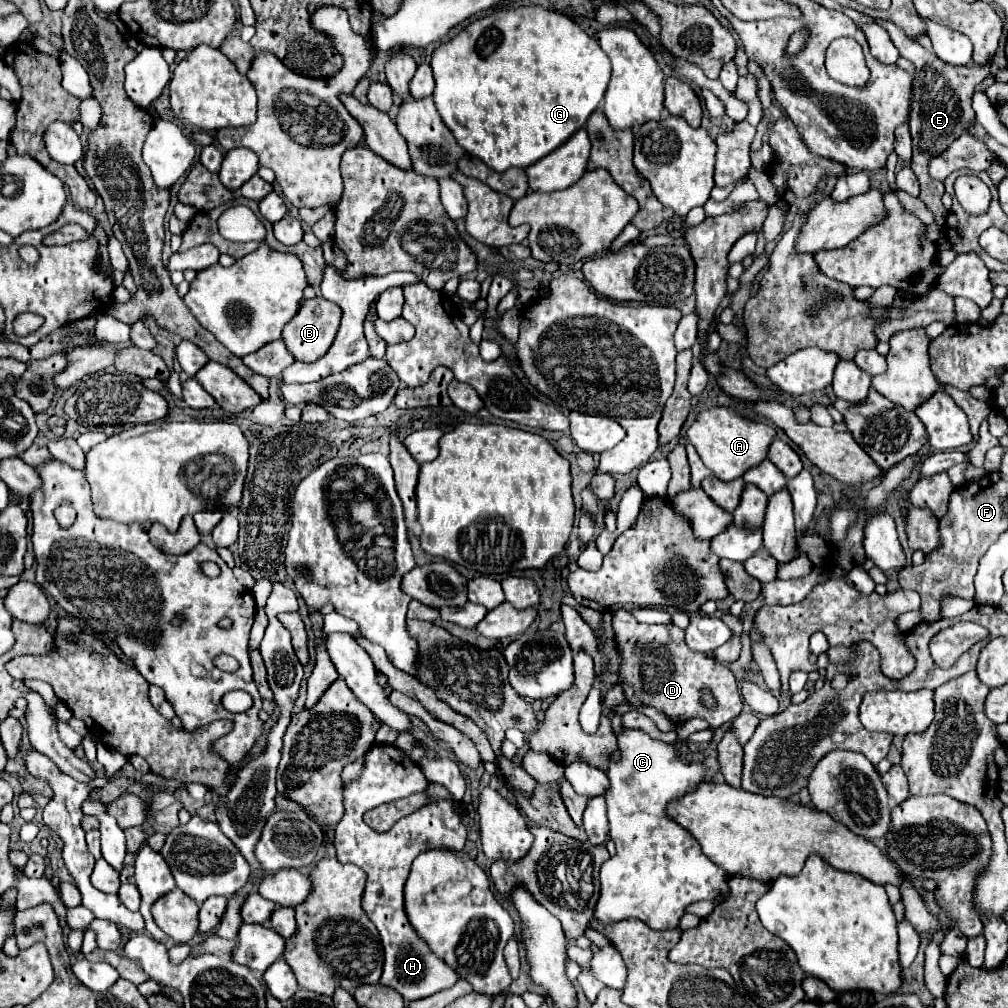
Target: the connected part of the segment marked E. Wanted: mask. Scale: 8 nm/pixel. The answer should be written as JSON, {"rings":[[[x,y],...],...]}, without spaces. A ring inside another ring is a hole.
{"rings":[[[878,19],[876,23],[880,23],[890,33],[890,39],[898,47],[900,55],[906,57],[908,61],[912,61],[916,67],[914,83],[912,83],[912,111],[908,117],[912,143],[914,143],[912,171],[920,179],[920,189],[922,189],[920,199],[932,211],[934,223],[944,225],[944,219],[948,215],[948,211],[944,209],[944,205],[940,201],[944,195],[944,185],[940,181],[931,179],[928,174],[928,161],[932,157],[940,155],[940,151],[946,151],[960,135],[964,135],[972,127],[972,123],[976,119],[976,113],[972,109],[972,95],[976,91],[976,85],[982,83],[986,75],[990,75],[990,65],[986,65],[986,67],[952,67],[948,63],[942,63],[932,51],[926,51],[924,47],[920,47],[914,39],[906,37],[904,31],[900,31],[892,21]]]}

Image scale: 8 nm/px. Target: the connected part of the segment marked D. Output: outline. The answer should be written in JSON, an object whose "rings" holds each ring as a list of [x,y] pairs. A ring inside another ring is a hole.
{"rings":[[[618,609],[612,617],[612,629],[616,635],[616,647],[622,657],[622,663],[618,671],[620,681],[604,695],[604,705],[608,709],[620,703],[628,703],[624,695],[624,687],[632,687],[644,707],[654,707],[662,711],[676,725],[688,719],[700,717],[708,721],[710,729],[716,729],[742,713],[744,703],[738,693],[736,675],[724,663],[714,661],[712,655],[692,651],[686,645],[684,633],[680,635],[680,631],[674,625],[666,625],[666,627],[646,625],[646,623],[636,621],[632,613]],[[658,647],[660,651],[654,651]],[[702,687],[710,687],[710,691],[714,693],[718,701],[718,707],[714,711],[704,709],[700,705]]]}

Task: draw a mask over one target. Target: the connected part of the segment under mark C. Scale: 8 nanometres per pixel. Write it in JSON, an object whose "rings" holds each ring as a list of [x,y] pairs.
{"rings":[[[622,729],[618,749],[622,759],[610,765],[610,789],[604,795],[616,855],[600,869],[600,899],[594,915],[600,923],[636,917],[652,929],[674,929],[688,905],[728,895],[728,875],[702,855],[698,841],[684,827],[664,815],[668,801],[702,781],[704,767],[678,757],[672,745],[652,739],[644,731]]]}

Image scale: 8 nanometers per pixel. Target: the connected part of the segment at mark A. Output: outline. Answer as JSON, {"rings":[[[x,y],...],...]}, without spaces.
{"rings":[[[714,407],[702,411],[686,435],[688,443],[694,445],[700,459],[714,473],[714,477],[722,481],[732,481],[766,459],[768,447],[776,437],[776,429],[772,425],[760,425],[758,421],[746,419],[732,407]]]}

